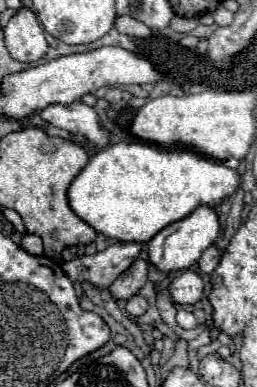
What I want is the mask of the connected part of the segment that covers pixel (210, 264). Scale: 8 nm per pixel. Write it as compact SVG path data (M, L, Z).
M216 245L208 247L208 249L202 253L200 261L198 261L200 271L202 271L202 273L212 273L212 271L218 267L220 259L222 259L222 251L220 251Z

